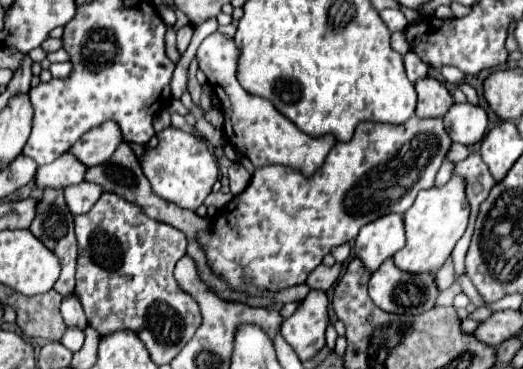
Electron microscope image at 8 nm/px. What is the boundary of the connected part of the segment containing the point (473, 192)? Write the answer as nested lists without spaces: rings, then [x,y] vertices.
[[[473,152],[471,156],[467,156],[463,162],[457,162],[455,166],[455,174],[465,176],[467,178],[467,200],[471,204],[471,226],[469,232],[473,230],[473,220],[475,220],[475,212],[479,210],[479,204],[487,198],[489,190],[495,186],[495,178],[491,176],[487,164],[481,160],[479,152]]]

